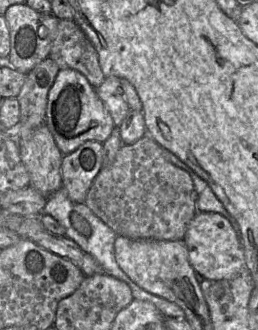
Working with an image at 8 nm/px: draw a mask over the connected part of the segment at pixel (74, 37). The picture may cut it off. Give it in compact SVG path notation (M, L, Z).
M59 20L49 58L59 69L79 71L94 88L105 79L96 49L74 20Z

